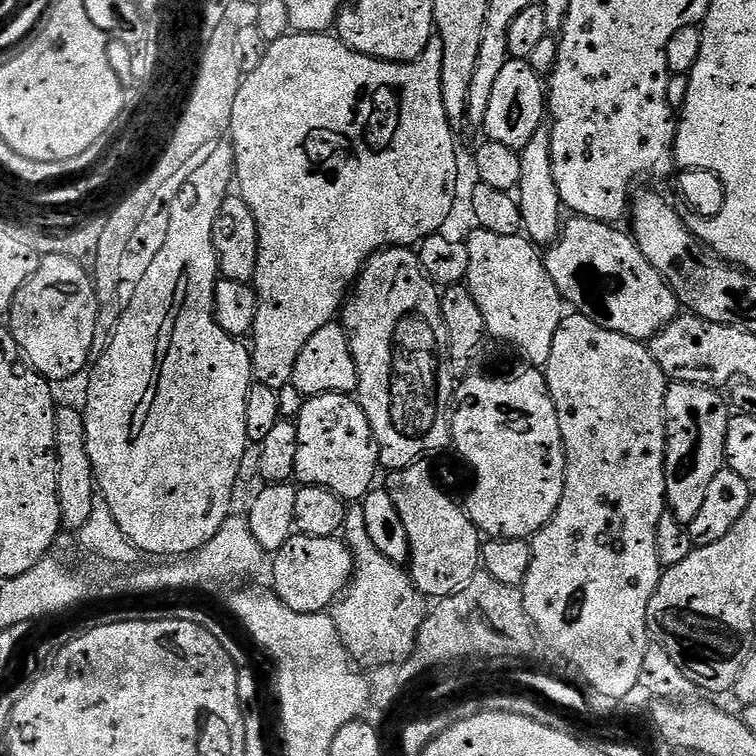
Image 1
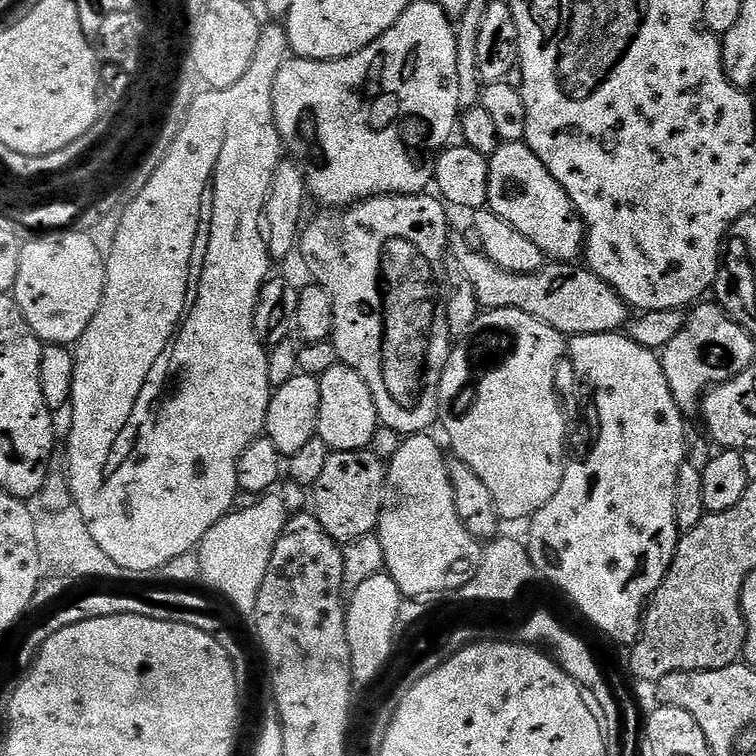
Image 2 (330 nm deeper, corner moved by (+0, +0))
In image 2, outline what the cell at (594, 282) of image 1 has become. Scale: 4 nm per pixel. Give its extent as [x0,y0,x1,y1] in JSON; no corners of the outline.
[487,143,586,262]

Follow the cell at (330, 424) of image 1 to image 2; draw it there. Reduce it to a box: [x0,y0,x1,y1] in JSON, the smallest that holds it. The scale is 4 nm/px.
[318,362,381,452]

